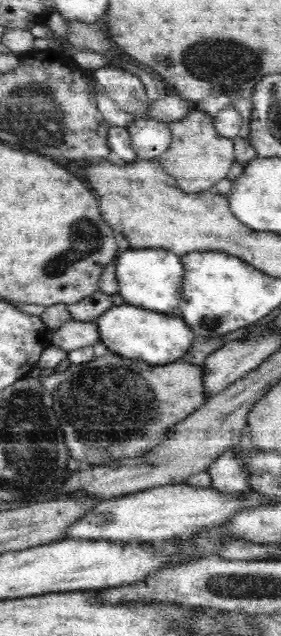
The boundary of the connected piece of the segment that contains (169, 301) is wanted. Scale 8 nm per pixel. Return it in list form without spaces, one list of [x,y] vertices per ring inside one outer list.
[[[128,248],[117,256],[118,293],[124,302],[149,311],[176,313],[183,295],[181,255],[162,248]]]

